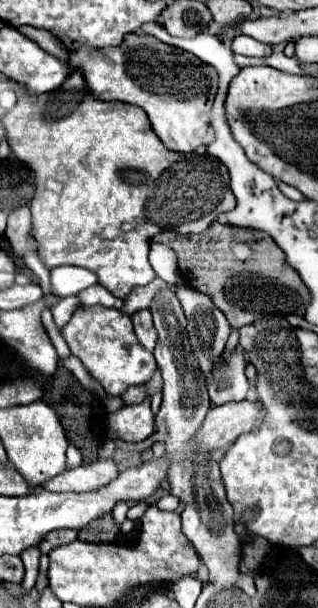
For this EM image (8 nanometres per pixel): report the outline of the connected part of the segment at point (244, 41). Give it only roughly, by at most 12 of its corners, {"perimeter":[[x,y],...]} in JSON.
{"perimeter":[[236,36],[232,50],[244,56],[270,56],[272,48],[250,36]]}

